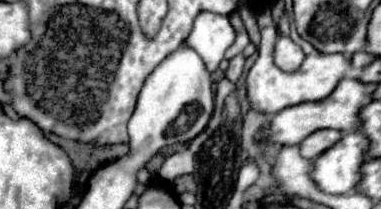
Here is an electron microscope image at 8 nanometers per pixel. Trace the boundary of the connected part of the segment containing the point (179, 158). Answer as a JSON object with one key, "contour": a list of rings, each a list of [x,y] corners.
{"contour":[[[184,149],[166,157],[162,169],[158,171],[158,177],[164,181],[174,181],[176,177],[188,175],[192,171],[194,171],[194,155],[188,149]]]}

